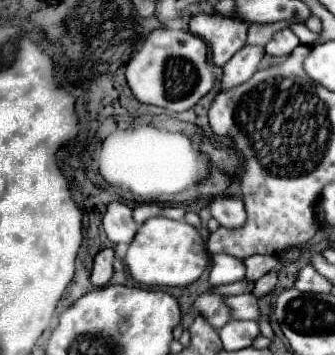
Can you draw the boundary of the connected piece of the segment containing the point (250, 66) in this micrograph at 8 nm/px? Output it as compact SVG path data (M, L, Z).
M261 45L241 47L223 67L223 79L221 79L223 89L245 83L259 69L259 61L263 59L263 55L265 49Z

